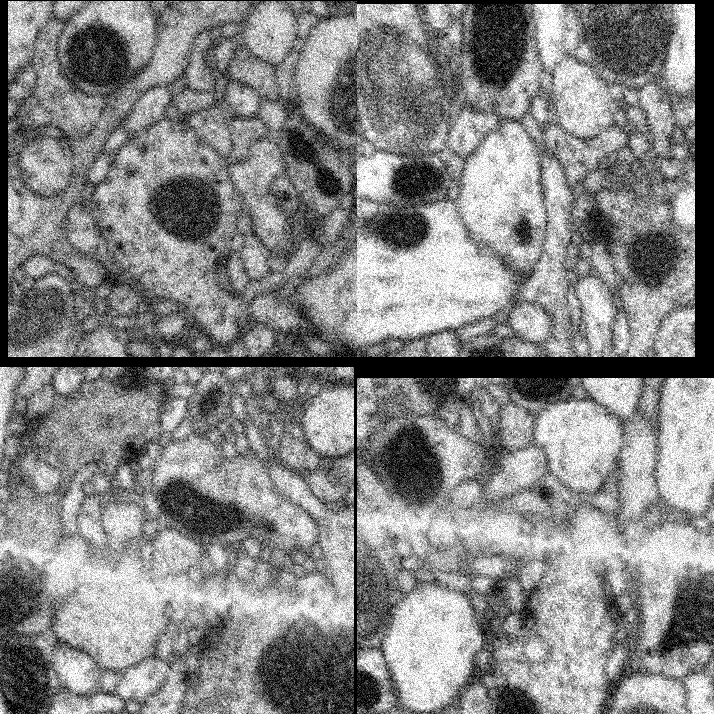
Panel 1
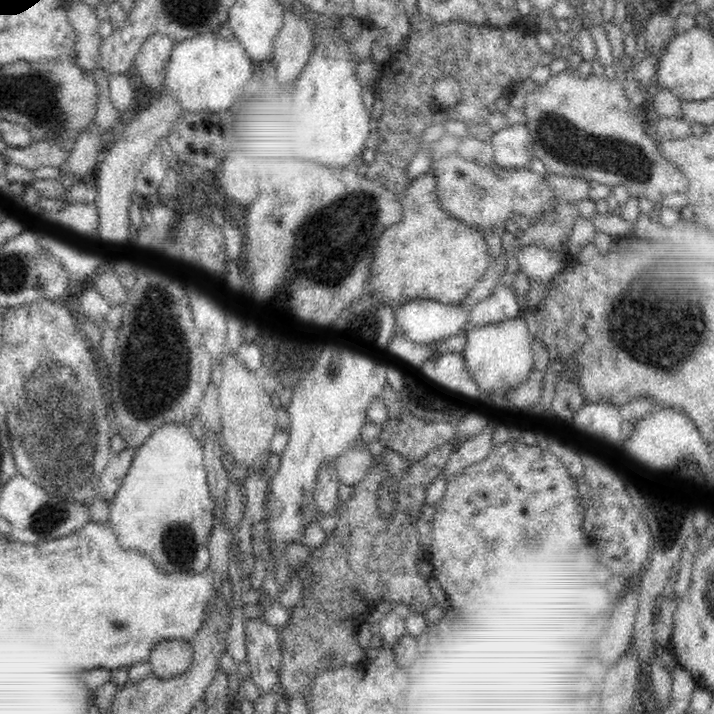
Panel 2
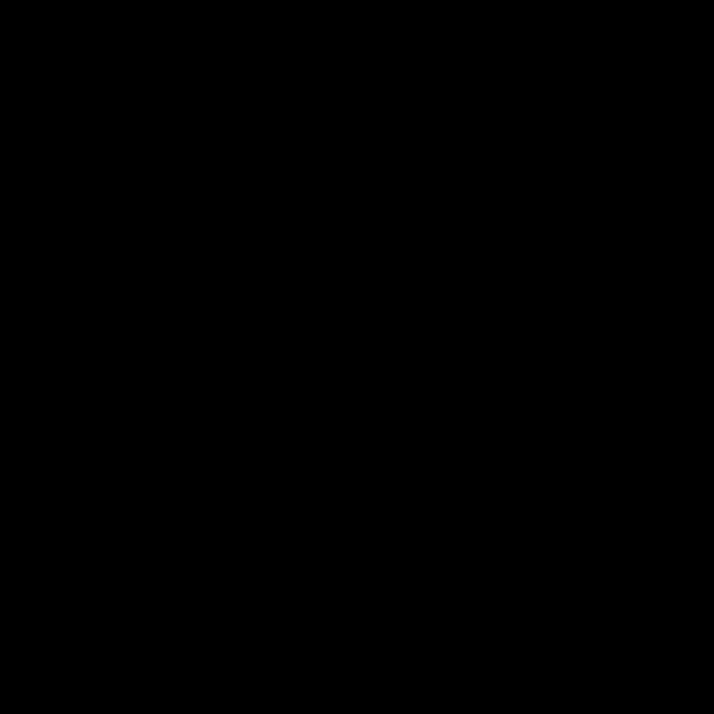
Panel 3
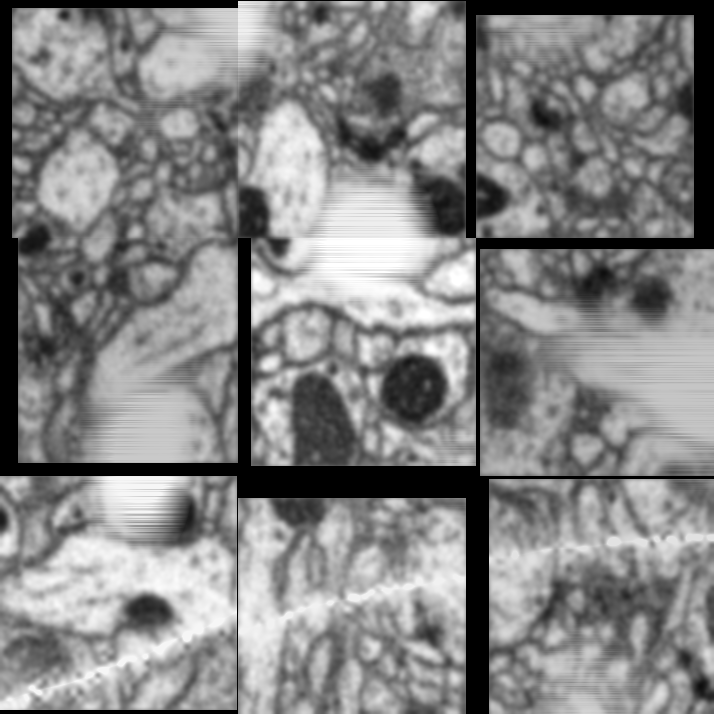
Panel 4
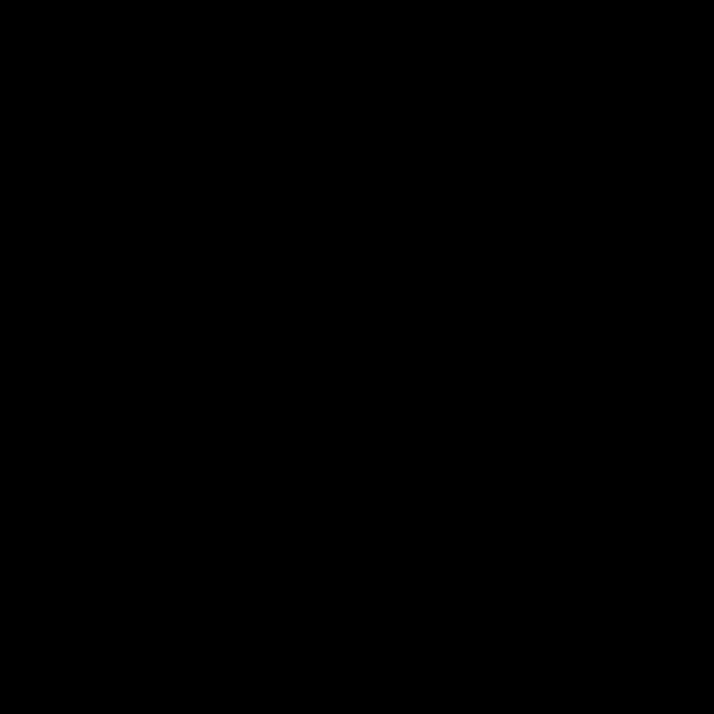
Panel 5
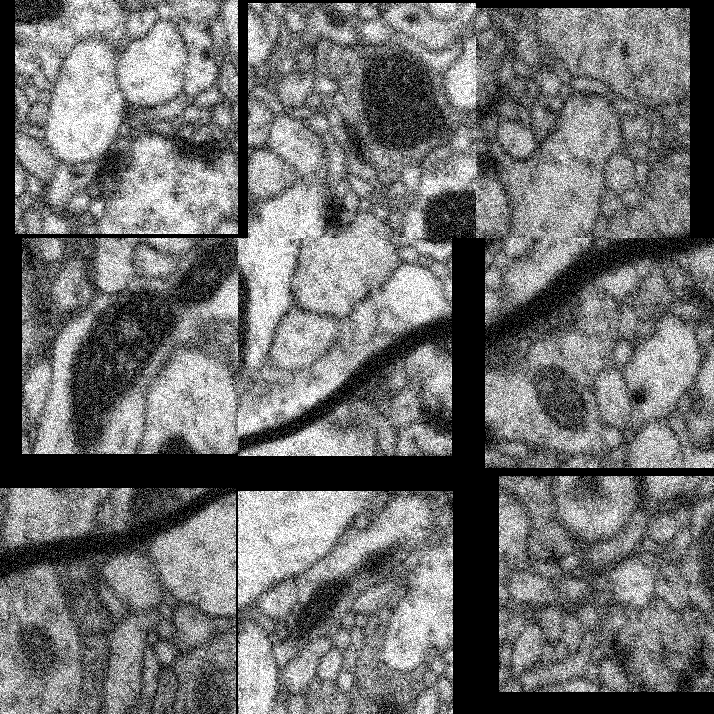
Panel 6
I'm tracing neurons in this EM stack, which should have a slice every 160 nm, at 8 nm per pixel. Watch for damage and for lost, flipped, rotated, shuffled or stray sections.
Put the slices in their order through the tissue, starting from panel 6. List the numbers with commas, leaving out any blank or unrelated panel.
6, 4, 2, 1

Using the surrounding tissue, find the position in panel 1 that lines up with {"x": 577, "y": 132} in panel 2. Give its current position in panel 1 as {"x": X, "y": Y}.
{"x": 208, "y": 490}

